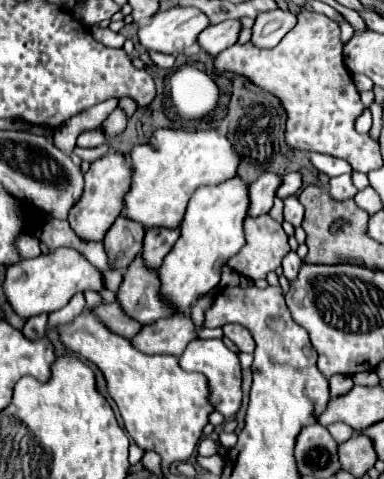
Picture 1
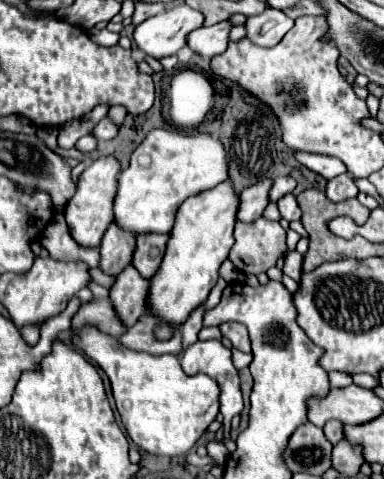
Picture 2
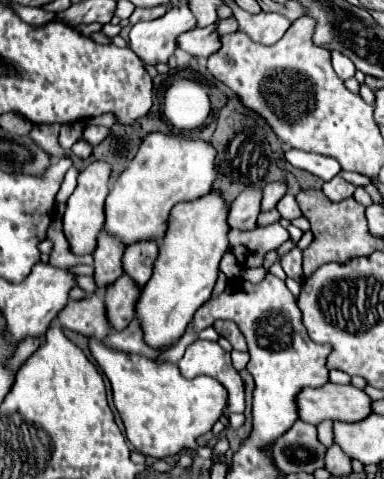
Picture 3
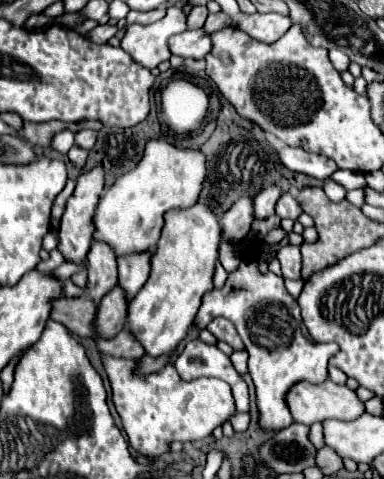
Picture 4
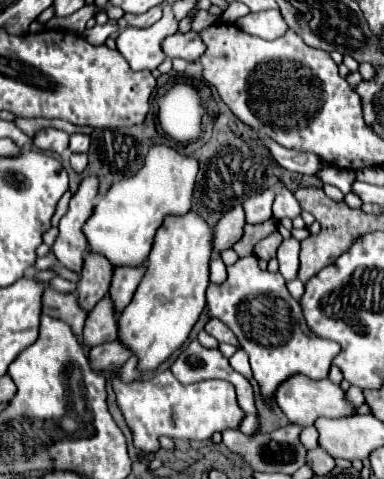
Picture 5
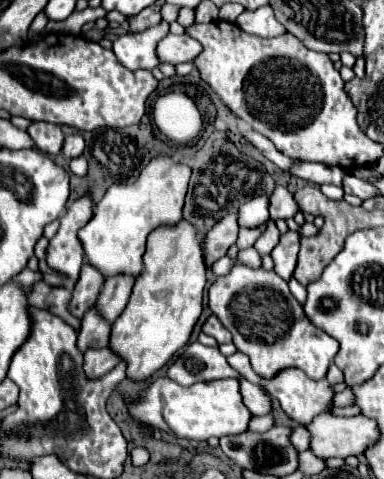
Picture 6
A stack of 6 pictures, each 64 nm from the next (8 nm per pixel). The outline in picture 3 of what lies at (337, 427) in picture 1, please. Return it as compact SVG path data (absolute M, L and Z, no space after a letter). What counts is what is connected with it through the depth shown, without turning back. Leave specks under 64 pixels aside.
M320 422L320 426L316 426L318 430L318 440L328 448L332 446L332 422Z

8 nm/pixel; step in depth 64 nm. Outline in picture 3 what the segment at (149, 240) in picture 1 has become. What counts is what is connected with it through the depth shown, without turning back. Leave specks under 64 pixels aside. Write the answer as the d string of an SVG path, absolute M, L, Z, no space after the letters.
M156 242L132 244L126 248L122 256L122 268L124 272L128 272L128 276L132 276L132 280L136 280L136 284L140 284L140 288L144 288L144 284L152 276L152 264L156 256L158 256Z

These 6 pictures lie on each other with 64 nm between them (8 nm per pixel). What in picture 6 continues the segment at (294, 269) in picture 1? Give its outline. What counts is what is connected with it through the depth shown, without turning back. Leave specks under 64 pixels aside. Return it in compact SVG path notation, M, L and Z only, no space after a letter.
M288 230L286 234L280 236L280 242L272 250L272 260L274 260L274 272L282 276L284 280L292 278L292 272L296 268L296 256L300 250L300 234Z

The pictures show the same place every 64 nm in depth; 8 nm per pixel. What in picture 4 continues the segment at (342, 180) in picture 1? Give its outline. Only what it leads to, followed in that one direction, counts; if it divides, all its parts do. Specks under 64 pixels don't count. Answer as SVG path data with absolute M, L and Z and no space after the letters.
M326 180L326 184L324 184L324 192L326 192L326 196L328 196L330 200L334 200L334 202L344 200L344 196L346 196L346 190L344 190L340 184L332 182L332 180Z

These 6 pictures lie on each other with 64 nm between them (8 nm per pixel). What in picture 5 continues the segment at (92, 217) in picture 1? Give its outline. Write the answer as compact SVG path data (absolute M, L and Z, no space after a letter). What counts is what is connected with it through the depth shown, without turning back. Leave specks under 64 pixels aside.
M96 176L84 178L78 192L70 198L68 212L60 220L60 234L52 246L52 254L56 256L58 264L62 264L72 272L82 270L84 252L88 248L86 238L82 234L82 226L92 216L96 194L98 194L98 178Z

